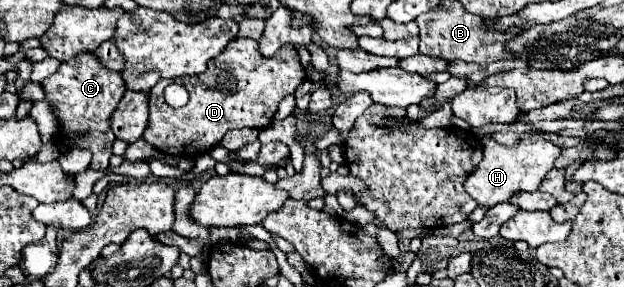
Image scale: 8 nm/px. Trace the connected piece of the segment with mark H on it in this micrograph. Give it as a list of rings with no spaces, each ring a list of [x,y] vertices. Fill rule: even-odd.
[[[540,129],[526,131],[524,139],[520,139],[520,143],[512,147],[504,147],[492,137],[482,137],[482,147],[484,159],[466,179],[466,191],[484,207],[494,207],[496,203],[508,201],[516,191],[538,191],[542,179],[554,167],[554,161],[562,151],[562,147],[552,143],[546,137],[546,131]]]

